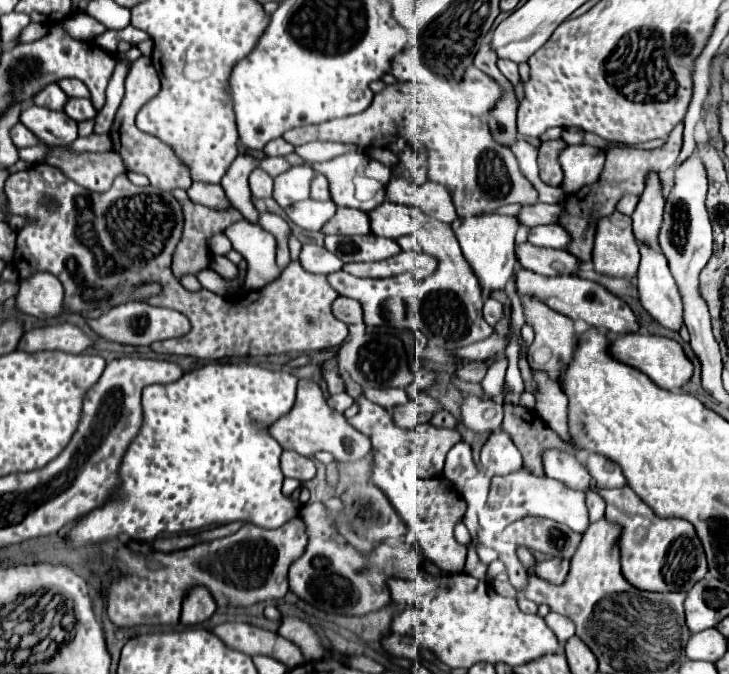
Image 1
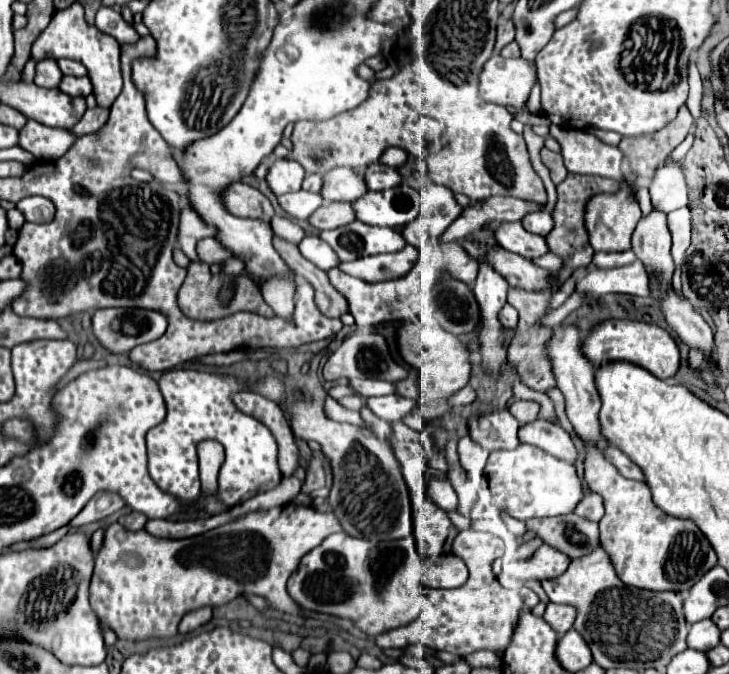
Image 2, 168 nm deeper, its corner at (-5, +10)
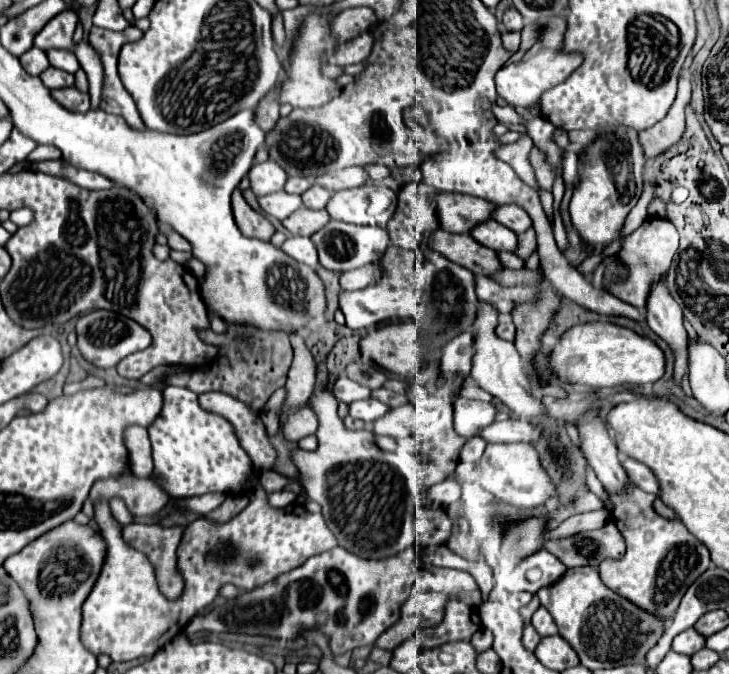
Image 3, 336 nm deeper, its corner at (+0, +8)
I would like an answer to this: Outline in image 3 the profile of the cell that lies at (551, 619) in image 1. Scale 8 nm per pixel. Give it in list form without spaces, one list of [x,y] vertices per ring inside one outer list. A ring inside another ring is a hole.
[[[542,606],[534,612],[534,616],[532,616],[532,626],[536,628],[536,632],[538,632],[542,638],[544,638],[544,636],[552,636],[552,634],[558,632],[558,628],[556,628],[550,612],[546,612]]]

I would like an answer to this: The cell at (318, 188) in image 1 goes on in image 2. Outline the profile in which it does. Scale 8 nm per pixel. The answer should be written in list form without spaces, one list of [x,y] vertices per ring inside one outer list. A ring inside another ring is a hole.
[[[307,174],[305,182],[303,182],[303,190],[321,192],[321,188],[323,188],[323,176],[321,174]]]

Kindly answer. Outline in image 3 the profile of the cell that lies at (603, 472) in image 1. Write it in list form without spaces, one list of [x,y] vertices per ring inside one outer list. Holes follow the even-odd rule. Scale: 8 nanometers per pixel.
[[[626,458],[626,460],[622,462],[622,466],[626,468],[630,480],[632,480],[638,488],[642,488],[642,490],[646,490],[646,492],[652,492],[652,494],[660,494],[658,478],[654,476],[654,472],[652,472],[648,466],[644,466],[644,464],[640,464],[638,460],[632,460],[632,458]]]

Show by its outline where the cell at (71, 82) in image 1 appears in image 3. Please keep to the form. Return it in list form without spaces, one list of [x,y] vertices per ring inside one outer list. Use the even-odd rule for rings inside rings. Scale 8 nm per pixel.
[[[48,50],[46,54],[48,54],[50,64],[56,66],[56,68],[60,68],[60,70],[64,70],[64,72],[74,74],[80,68],[76,56],[72,56],[70,50]]]

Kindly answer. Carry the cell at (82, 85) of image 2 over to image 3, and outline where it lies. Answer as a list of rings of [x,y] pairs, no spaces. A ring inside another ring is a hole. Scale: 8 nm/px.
[[[50,66],[50,68],[46,68],[40,74],[40,80],[48,88],[66,88],[66,86],[72,86],[74,84],[74,74],[68,74],[68,72],[62,72],[62,70]]]

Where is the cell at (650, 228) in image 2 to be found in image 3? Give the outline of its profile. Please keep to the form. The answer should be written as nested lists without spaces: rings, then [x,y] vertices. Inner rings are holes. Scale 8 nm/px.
[[[658,282],[646,304],[648,326],[670,346],[674,354],[674,380],[680,384],[688,372],[688,332],[684,328],[682,308],[670,296],[664,282]]]

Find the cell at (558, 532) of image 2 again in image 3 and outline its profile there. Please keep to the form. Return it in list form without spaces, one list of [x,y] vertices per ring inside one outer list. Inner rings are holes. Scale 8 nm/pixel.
[[[608,522],[606,526],[594,532],[582,532],[578,536],[570,536],[564,540],[548,540],[544,548],[552,552],[566,568],[598,568],[602,560],[620,558],[626,552],[624,538],[614,522]]]

